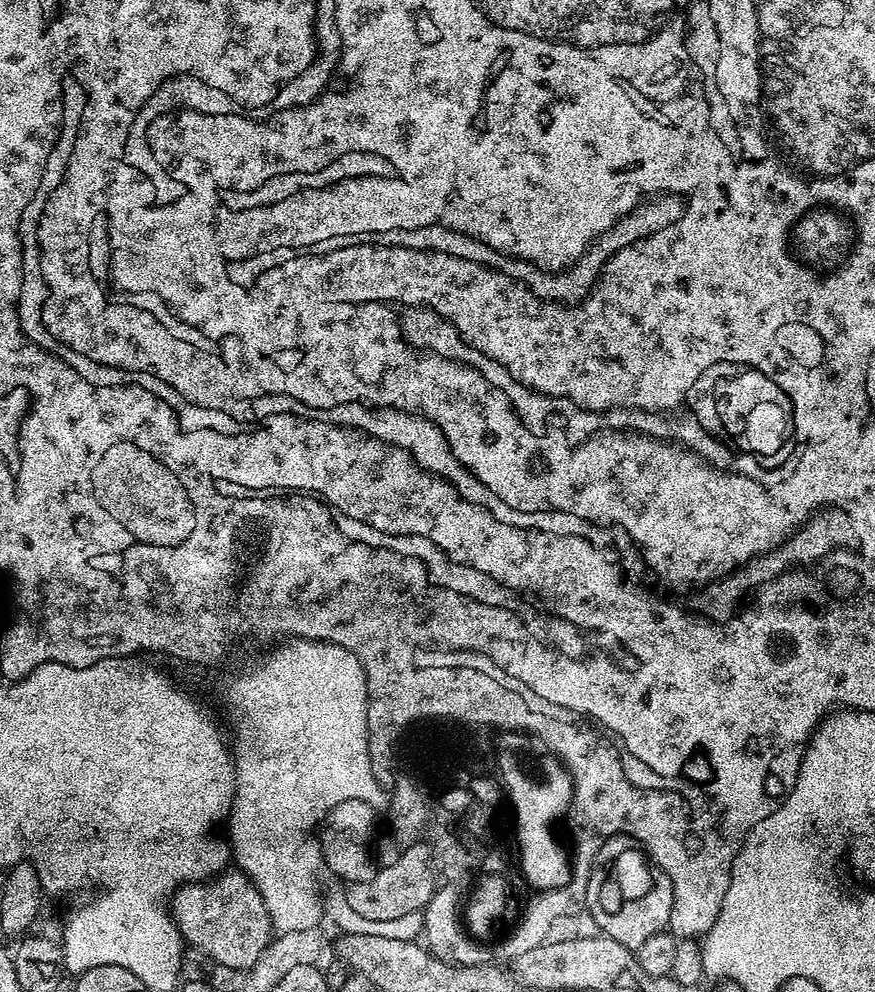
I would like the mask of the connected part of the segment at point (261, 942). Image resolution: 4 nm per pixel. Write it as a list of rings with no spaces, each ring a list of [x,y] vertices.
[[[239,870],[225,871],[211,882],[185,884],[183,888],[177,888],[170,897],[170,911],[185,945],[199,948],[215,964],[253,965],[256,956],[262,957],[274,939],[272,919],[266,910],[266,902],[262,902],[262,894],[258,894],[250,877]]]

